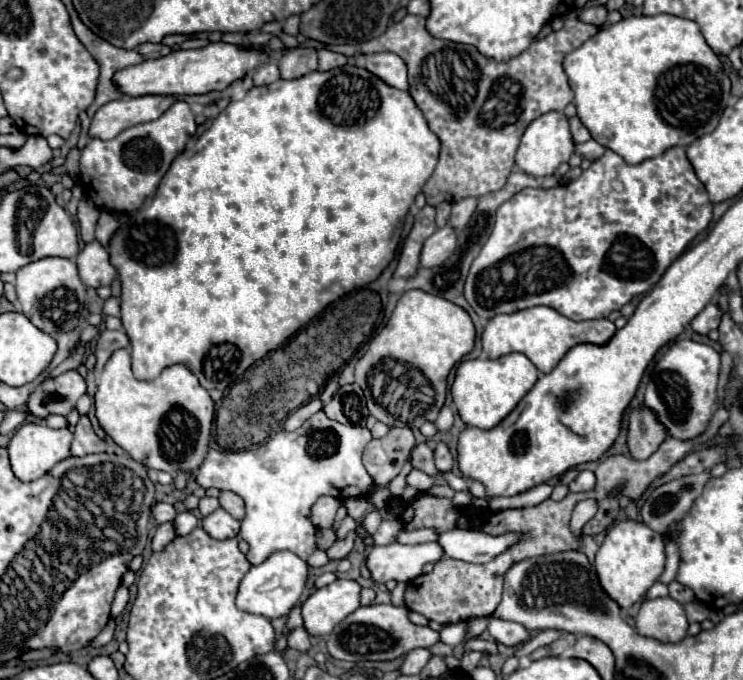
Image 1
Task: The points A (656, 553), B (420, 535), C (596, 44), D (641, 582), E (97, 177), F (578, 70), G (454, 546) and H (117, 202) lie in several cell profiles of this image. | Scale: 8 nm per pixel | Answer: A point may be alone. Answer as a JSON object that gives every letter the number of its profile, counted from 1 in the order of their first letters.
{"A":1,"B":2,"C":3,"D":1,"E":4,"F":3,"G":5,"H":4}

